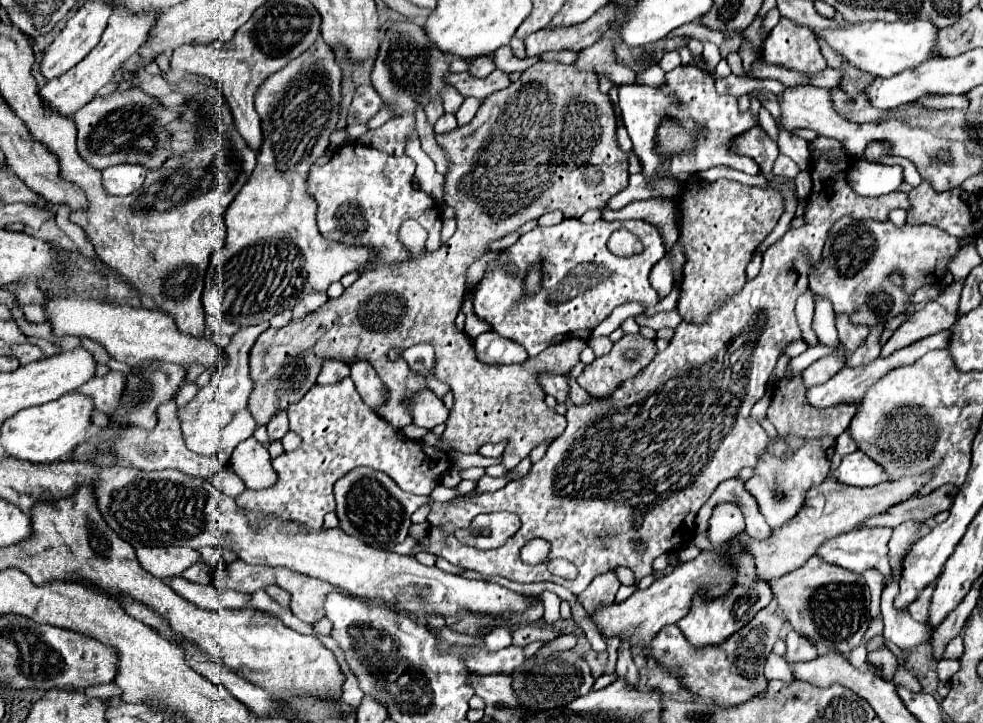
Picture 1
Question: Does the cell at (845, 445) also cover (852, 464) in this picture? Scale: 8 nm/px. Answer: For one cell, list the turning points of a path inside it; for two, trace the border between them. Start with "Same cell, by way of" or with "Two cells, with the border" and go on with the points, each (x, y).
Two cells, with the border (832, 473), (838, 469), (838, 466), (841, 464), (842, 458), (845, 457), (845, 455), (851, 455), (851, 453), (855, 453), (855, 451), (858, 450)

